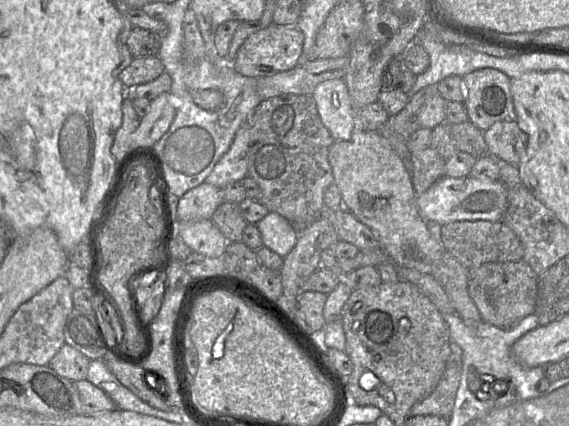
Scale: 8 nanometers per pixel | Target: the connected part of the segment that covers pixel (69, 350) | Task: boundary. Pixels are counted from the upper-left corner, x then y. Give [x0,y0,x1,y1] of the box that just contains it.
[48,344,90,381]

